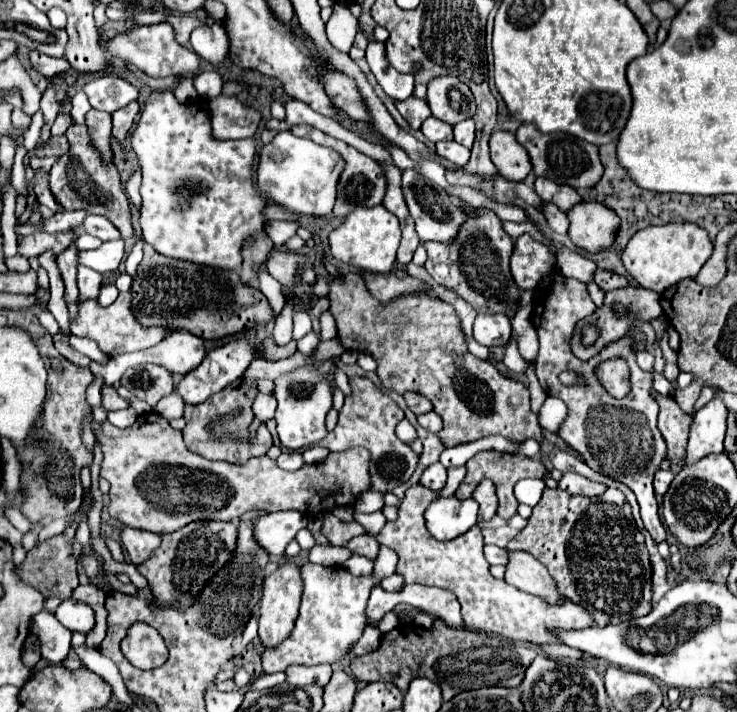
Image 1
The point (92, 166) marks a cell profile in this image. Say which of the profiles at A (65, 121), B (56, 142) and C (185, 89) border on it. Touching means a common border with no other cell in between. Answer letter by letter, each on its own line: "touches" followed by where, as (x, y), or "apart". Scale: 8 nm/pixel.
A: touches (68, 127)
B: touches (68, 147)
C: apart

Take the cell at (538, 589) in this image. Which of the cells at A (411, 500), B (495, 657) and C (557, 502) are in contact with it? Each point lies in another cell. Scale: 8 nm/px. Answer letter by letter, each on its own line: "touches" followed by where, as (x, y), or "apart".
A: touches (532, 594)
B: apart
C: touches (544, 565)

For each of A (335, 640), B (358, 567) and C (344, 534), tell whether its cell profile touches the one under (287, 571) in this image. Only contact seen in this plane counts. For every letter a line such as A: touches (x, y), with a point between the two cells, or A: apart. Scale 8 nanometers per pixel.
A: touches (298, 612)
B: apart
C: apart

